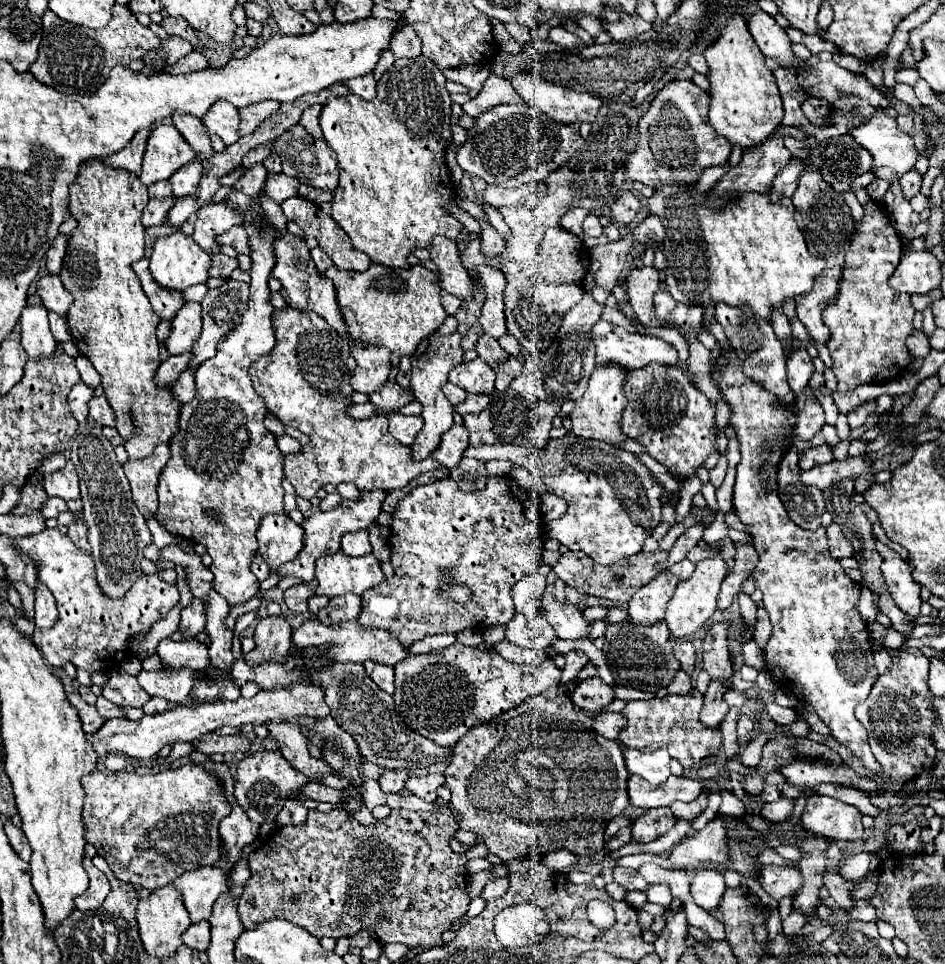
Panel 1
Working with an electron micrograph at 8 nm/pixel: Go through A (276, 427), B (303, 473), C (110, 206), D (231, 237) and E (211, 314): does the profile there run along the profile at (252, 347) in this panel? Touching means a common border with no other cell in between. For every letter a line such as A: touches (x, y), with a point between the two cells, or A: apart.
A: touches (267, 428)
B: touches (258, 359)
C: touches (178, 424)
D: touches (248, 238)
E: touches (231, 330)

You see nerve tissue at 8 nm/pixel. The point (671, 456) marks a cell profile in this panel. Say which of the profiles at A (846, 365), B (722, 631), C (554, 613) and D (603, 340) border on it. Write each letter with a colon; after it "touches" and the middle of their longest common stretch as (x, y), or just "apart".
A: apart
B: apart
C: apart
D: touches (654, 362)

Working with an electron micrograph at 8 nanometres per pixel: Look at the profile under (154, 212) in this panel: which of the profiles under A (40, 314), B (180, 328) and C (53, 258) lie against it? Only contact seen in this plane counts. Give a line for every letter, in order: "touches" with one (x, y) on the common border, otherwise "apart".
A: apart
B: apart
C: apart

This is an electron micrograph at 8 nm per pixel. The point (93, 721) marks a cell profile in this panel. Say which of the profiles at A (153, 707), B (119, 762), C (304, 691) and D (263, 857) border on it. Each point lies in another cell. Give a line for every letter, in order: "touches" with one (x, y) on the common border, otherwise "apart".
A: apart
B: apart
C: touches (98, 729)
D: apart

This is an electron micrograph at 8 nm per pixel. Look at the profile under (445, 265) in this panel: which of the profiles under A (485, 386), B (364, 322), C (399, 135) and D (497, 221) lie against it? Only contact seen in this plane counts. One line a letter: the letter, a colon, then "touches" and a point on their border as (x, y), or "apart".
A: apart
B: touches (438, 281)
C: touches (445, 237)
D: apart

